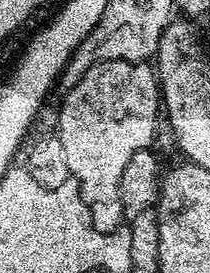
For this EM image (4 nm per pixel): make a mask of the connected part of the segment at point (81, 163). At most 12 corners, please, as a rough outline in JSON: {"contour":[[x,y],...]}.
{"contour":[[99,62],[63,95],[60,150],[94,228],[153,144],[158,75]]}

